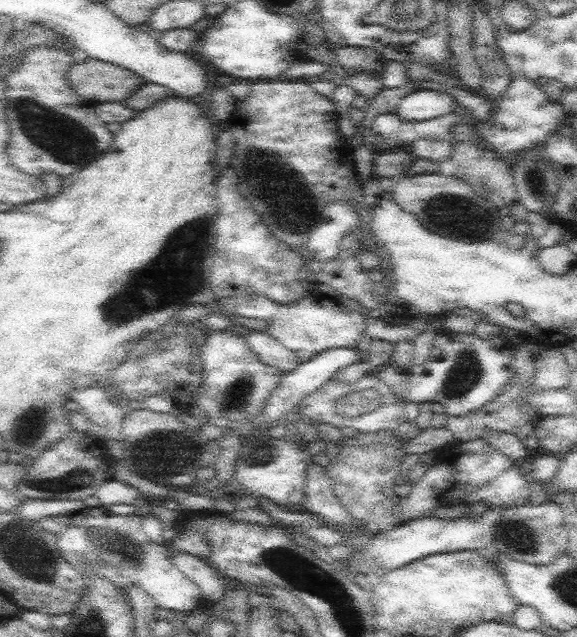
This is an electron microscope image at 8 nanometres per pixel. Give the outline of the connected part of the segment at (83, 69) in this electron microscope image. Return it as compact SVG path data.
M92 57L83 63L74 61L67 79L76 94L95 103L123 102L147 83L142 76L123 66Z

